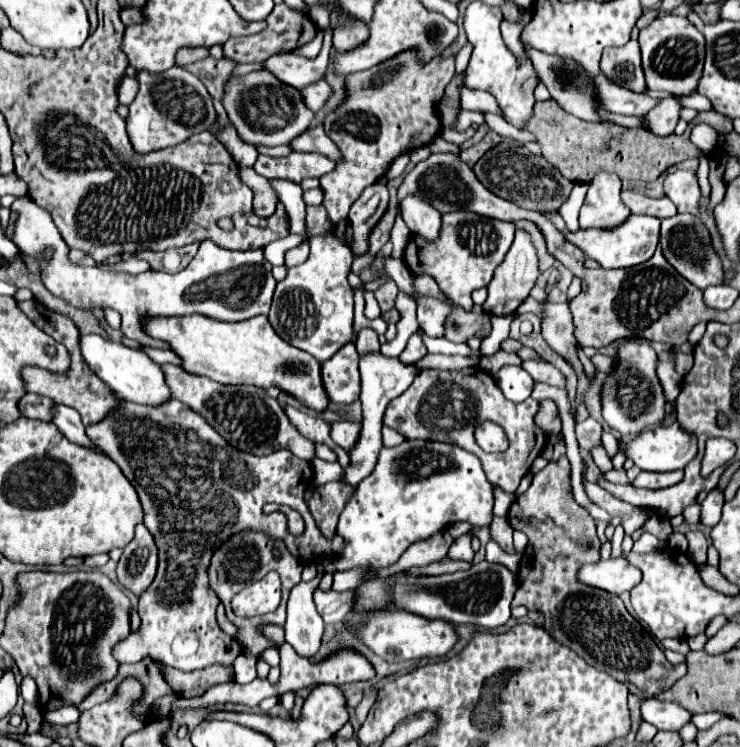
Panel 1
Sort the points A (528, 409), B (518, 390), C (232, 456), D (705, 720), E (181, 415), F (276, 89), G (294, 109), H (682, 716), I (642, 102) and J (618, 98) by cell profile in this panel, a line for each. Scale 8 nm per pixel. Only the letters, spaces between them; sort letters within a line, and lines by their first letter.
A
B
C E
D
F G
H
I J

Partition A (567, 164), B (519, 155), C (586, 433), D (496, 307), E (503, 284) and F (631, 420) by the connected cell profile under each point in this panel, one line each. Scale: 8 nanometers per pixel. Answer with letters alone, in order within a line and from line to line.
A
B
C
D E
F

